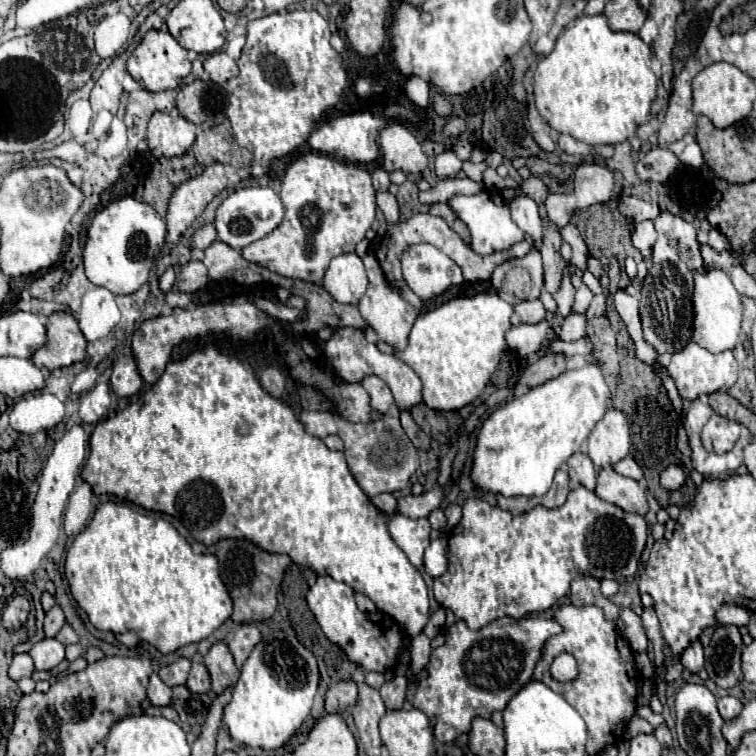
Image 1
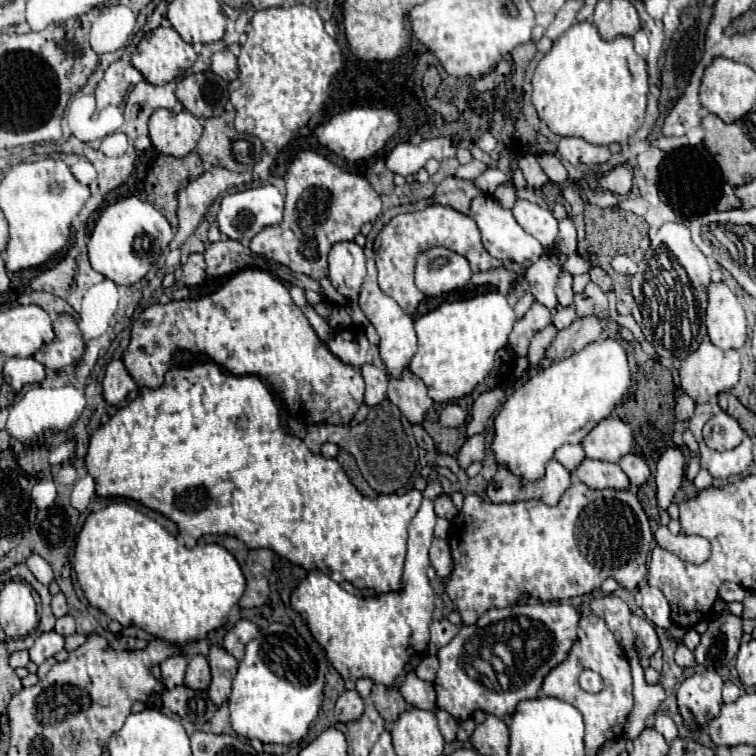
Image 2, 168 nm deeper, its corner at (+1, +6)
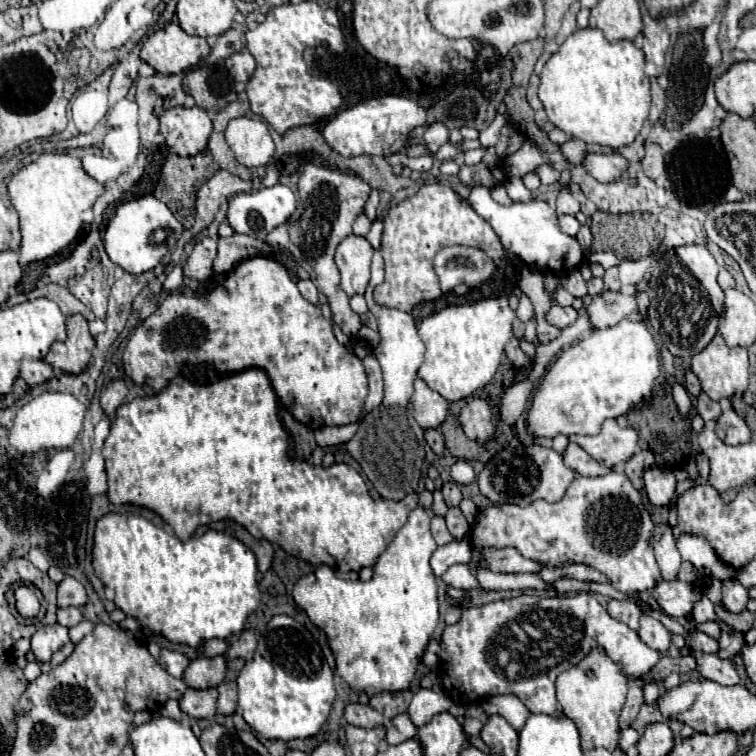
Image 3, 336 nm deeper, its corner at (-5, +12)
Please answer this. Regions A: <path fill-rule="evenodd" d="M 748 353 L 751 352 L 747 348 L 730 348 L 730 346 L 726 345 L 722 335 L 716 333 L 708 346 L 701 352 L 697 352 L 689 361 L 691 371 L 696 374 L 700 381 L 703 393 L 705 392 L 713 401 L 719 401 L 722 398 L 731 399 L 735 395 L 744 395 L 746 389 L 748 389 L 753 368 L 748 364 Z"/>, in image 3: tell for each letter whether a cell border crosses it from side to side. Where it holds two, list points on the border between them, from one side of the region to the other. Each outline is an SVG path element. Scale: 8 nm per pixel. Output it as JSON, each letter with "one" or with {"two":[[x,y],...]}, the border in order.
{"A":"one"}

